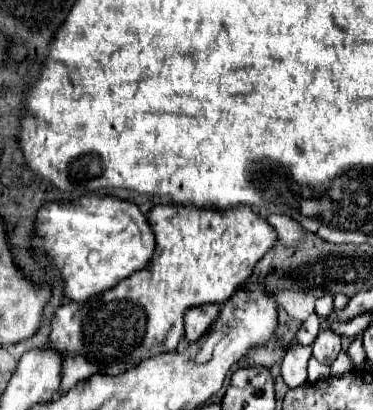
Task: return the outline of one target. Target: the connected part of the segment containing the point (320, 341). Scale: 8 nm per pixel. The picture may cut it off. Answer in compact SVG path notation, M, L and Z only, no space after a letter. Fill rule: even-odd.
M329 328L321 330L313 342L313 358L331 366L339 352L341 352L341 336Z

